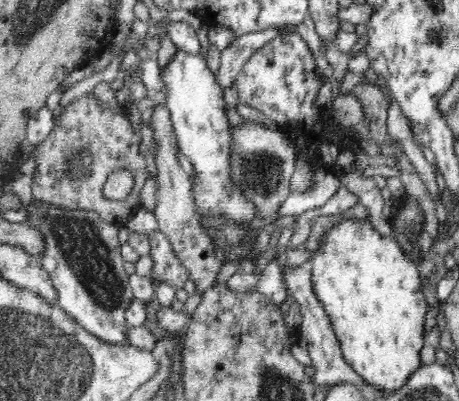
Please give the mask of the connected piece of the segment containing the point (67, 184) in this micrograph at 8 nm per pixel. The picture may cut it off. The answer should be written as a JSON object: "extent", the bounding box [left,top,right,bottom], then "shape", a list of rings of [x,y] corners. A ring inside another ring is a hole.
{"extent":[32,82,149,227],"shape":[[[101,82],[93,88],[93,93],[87,102],[81,97],[79,100],[72,100],[71,104],[67,105],[67,112],[61,114],[61,122],[55,122],[49,136],[43,142],[35,145],[33,155],[36,156],[38,165],[34,172],[32,198],[37,201],[45,201],[45,204],[57,205],[57,208],[61,209],[94,211],[101,217],[101,220],[121,227],[135,214],[137,204],[141,204],[139,192],[149,173],[145,170],[145,160],[139,154],[139,138],[133,134],[133,128],[129,120],[125,118],[123,110],[113,112],[113,110],[99,108],[99,104],[107,104],[107,102],[117,106],[116,92],[111,90],[109,83]],[[121,168],[130,170],[134,176],[132,191],[127,198],[121,201],[107,199],[102,193],[103,185],[109,178],[109,174]]]}

